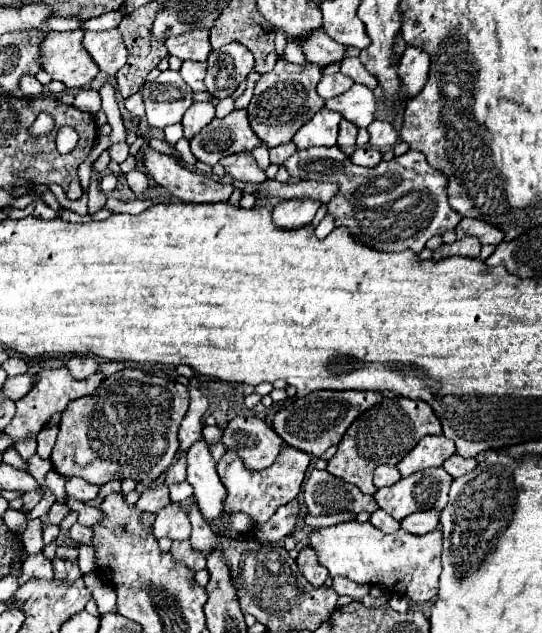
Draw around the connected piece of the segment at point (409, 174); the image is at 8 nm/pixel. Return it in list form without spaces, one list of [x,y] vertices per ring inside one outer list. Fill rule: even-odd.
[[[324,146],[298,150],[284,162],[284,166],[294,178],[336,182],[340,190],[330,200],[328,216],[334,218],[336,226],[348,228],[356,242],[380,252],[402,252],[410,248],[414,254],[420,254],[432,236],[454,230],[462,220],[462,216],[448,204],[448,178],[434,170],[426,162],[426,156],[416,150],[408,150],[374,168],[364,168],[352,164],[350,156],[338,146]]]

